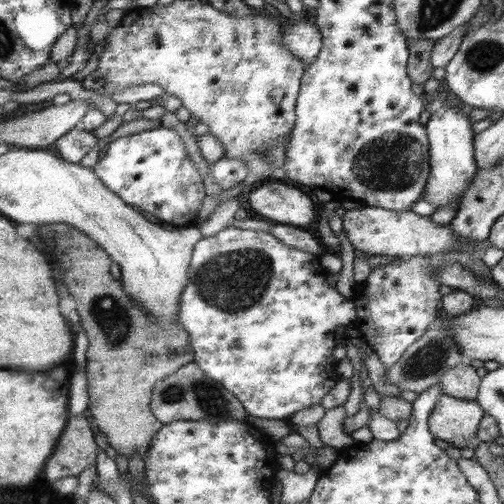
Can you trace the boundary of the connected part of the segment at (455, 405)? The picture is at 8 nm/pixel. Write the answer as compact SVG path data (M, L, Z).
M443 394L429 419L429 431L434 438L448 442L456 448L470 448L480 442L476 440L481 420L485 416L476 400L452 398Z

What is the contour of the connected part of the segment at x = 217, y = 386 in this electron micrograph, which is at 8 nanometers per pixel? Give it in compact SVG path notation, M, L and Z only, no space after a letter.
M196 362L181 366L177 372L157 382L153 389L152 411L165 425L182 418L206 421L214 425L228 420L243 422L246 421L248 413L236 395L226 390L221 382L210 378Z

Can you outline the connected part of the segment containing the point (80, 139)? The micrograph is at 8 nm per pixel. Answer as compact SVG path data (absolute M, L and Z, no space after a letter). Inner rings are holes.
M77 127L57 143L58 154L66 161L82 164L84 158L96 148L98 135Z

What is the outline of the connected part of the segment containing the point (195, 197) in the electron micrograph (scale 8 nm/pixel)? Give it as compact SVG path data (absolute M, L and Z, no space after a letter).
M163 125L124 136L124 138L112 142L107 155L99 161L94 169L105 186L121 195L126 204L155 216L160 219L162 224L167 224L167 227L188 227L204 203L204 186L202 186L202 178L198 174L198 168L188 158L188 152L184 148L184 142L180 135Z

